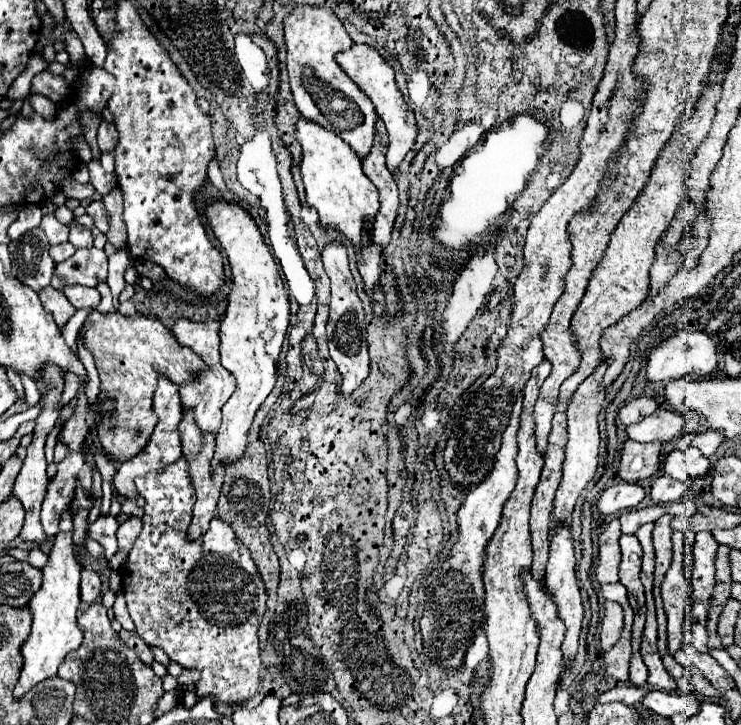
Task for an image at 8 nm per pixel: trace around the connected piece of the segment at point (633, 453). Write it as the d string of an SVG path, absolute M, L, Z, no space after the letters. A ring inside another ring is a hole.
M625 441L621 449L619 477L627 483L647 479L659 471L659 457L661 457L661 441L653 443Z

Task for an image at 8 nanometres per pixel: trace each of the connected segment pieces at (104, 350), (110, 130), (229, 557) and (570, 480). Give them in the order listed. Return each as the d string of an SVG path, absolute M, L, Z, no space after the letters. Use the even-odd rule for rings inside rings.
M91 311L83 327L79 329L79 337L95 357L95 365L101 377L99 403L107 399L105 453L117 461L127 461L147 445L157 425L157 415L151 407L157 379L165 375L173 383L181 385L185 381L191 381L197 371L205 369L205 363L189 347L179 345L173 333L163 327L161 321L143 317L139 313L125 317L119 311L105 315Z
M101 121L99 131L97 131L97 143L99 143L101 153L105 153L105 151L113 151L113 149L117 147L117 141L119 141L119 133L117 133L117 129L115 129L111 123Z
M181 455L173 465L137 477L135 487L139 495L147 501L143 515L143 529L137 537L133 549L129 551L127 563L123 567L123 591L129 615L137 627L139 637L147 645L161 647L169 659L177 661L185 669L199 669L201 677L197 681L197 697L213 697L225 703L243 703L257 693L259 687L259 637L257 629L265 613L265 585L257 571L251 553L237 539L227 521L215 517L209 529L195 541L187 539L187 523L195 504L195 491L189 483L187 461ZM191 593L197 595L197 603Z
M597 367L591 377L587 377L571 395L569 407L567 407L567 445L565 445L565 461L563 461L563 479L559 483L559 489L555 493L555 505L551 513L551 523L553 525L563 525L569 523L569 515L575 507L575 501L579 493L585 489L585 485L593 479L595 469L597 469L597 451L599 451L599 423L597 415L601 411L605 393L599 391L601 377L605 373L605 367Z

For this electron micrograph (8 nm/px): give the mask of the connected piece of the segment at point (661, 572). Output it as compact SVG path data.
M663 515L655 521L655 529L653 529L653 547L655 547L655 572L653 583L653 597L655 600L655 608L657 615L657 625L659 627L667 627L667 617L665 617L665 611L663 611L663 601L661 601L661 593L659 593L659 587L661 587L661 581L671 565L671 515Z

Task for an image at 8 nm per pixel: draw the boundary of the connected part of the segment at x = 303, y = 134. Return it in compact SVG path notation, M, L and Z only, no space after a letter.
M299 119L295 125L295 135L301 145L301 179L307 193L307 205L319 211L319 219L323 227L333 227L355 247L361 247L361 229L363 219L373 219L379 211L379 193L377 187L369 181L369 177L361 169L361 159L353 153L353 149L337 137L337 133L307 121Z

